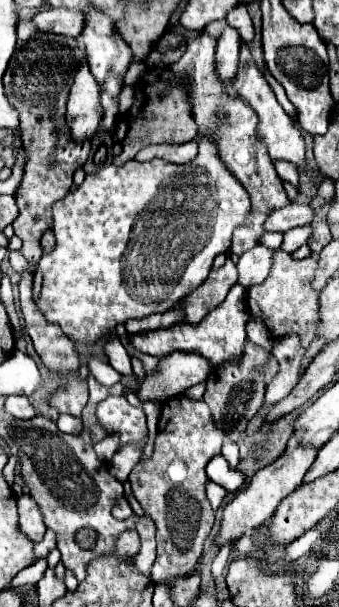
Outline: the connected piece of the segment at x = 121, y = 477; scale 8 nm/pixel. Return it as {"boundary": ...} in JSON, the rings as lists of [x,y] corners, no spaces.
{"boundary":[[[145,440],[143,444],[135,444],[135,442],[133,442],[133,444],[127,444],[125,448],[119,448],[119,450],[115,452],[115,456],[113,456],[111,462],[109,462],[109,472],[111,472],[119,482],[125,482],[127,476],[129,476],[129,472],[133,470],[133,466],[141,460],[145,444],[147,444],[147,440]]]}

